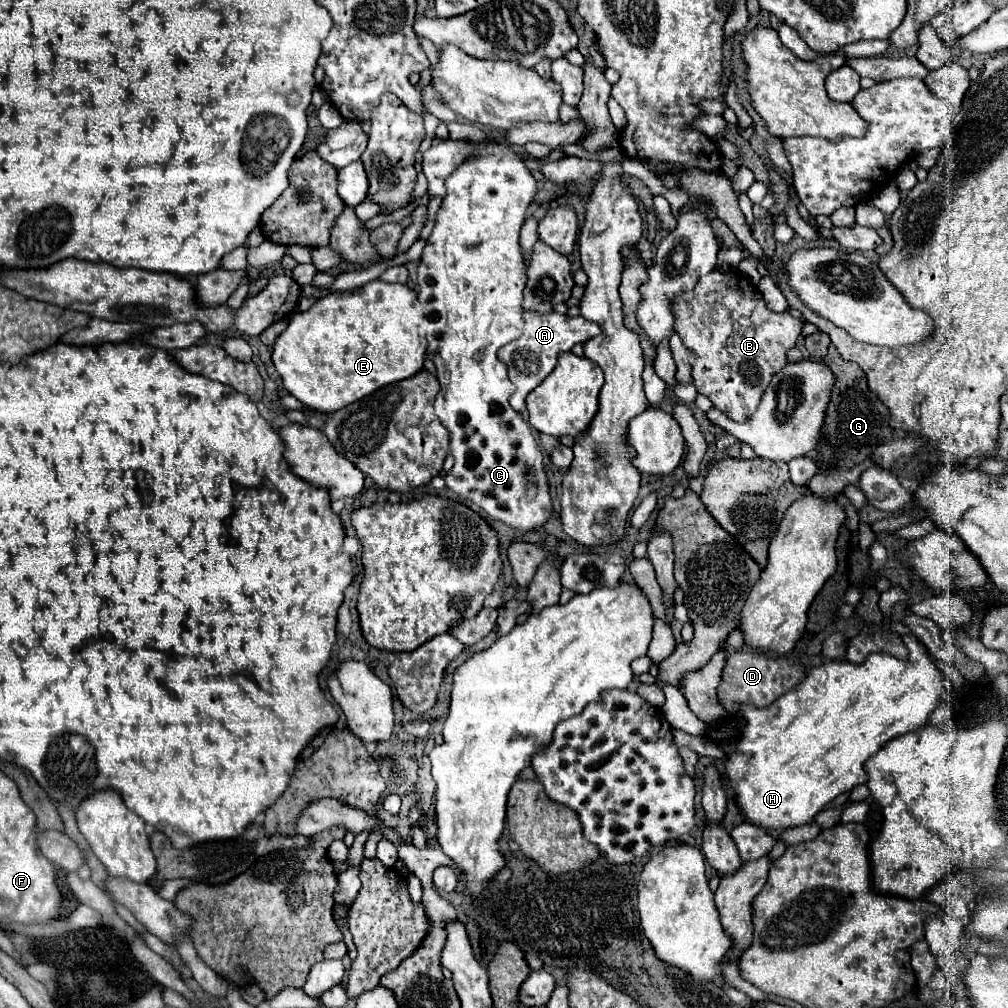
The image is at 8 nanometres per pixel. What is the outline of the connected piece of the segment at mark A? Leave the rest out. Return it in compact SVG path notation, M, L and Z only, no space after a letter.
M524 312L524 330L522 330L522 336L516 338L514 342L502 346L498 350L498 360L506 364L508 368L508 378L510 382L516 386L516 392L512 394L510 398L510 406L516 410L516 412L522 412L526 406L524 406L524 400L526 396L554 370L556 366L556 358L562 352L570 352L570 348L578 342L586 342L590 340L592 336L596 336L598 332L598 324L594 322L588 322L588 320L582 320L582 316L578 318L570 318L570 316L562 316L562 314L556 314L556 312L548 312L548 314L540 314L540 312Z

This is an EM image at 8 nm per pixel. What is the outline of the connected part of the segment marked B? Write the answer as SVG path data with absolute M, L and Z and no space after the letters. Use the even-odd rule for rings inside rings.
M710 272L698 280L694 292L678 296L674 312L678 312L674 330L694 352L692 378L698 394L708 396L730 420L748 420L774 372L786 364L786 352L794 348L804 322L788 312L776 314L768 310L760 290L740 272L734 272L734 276Z

